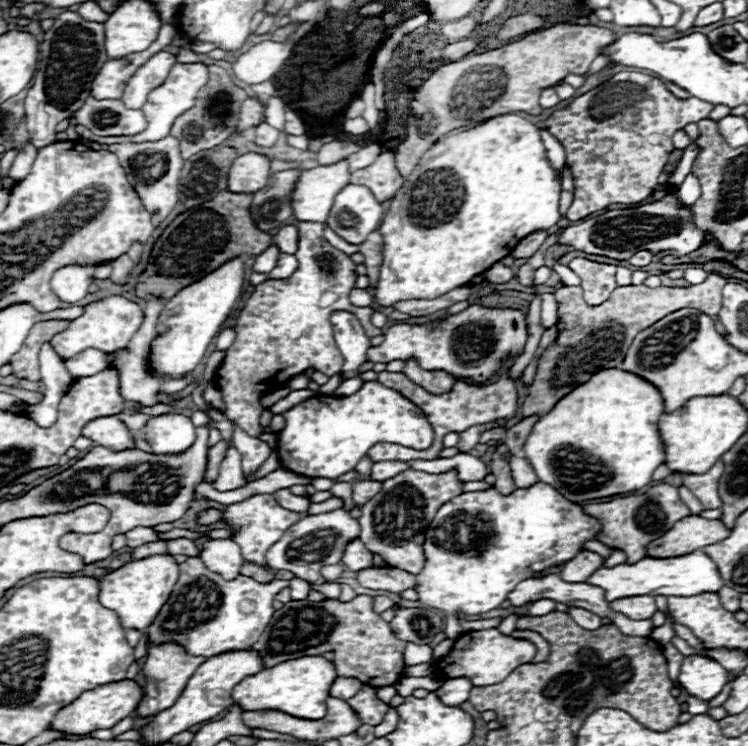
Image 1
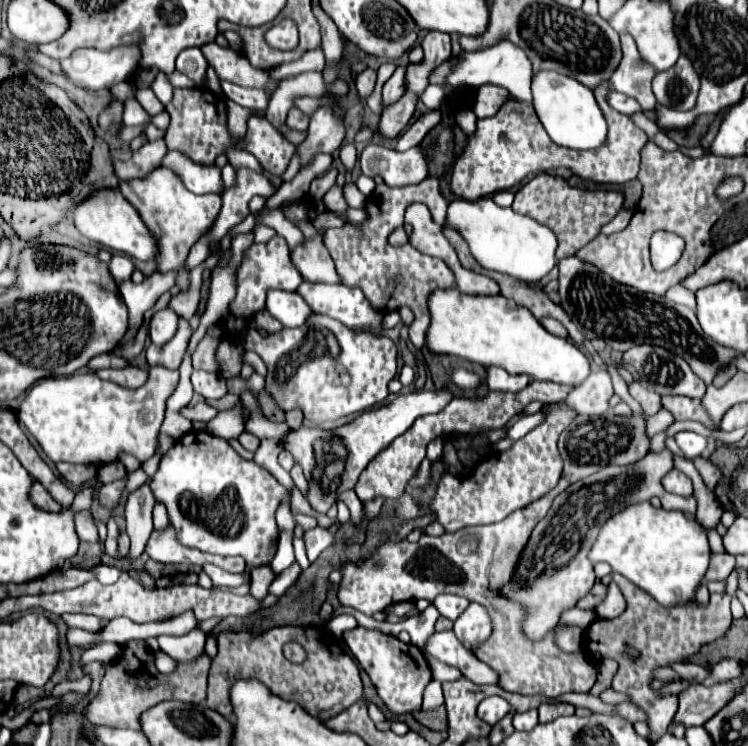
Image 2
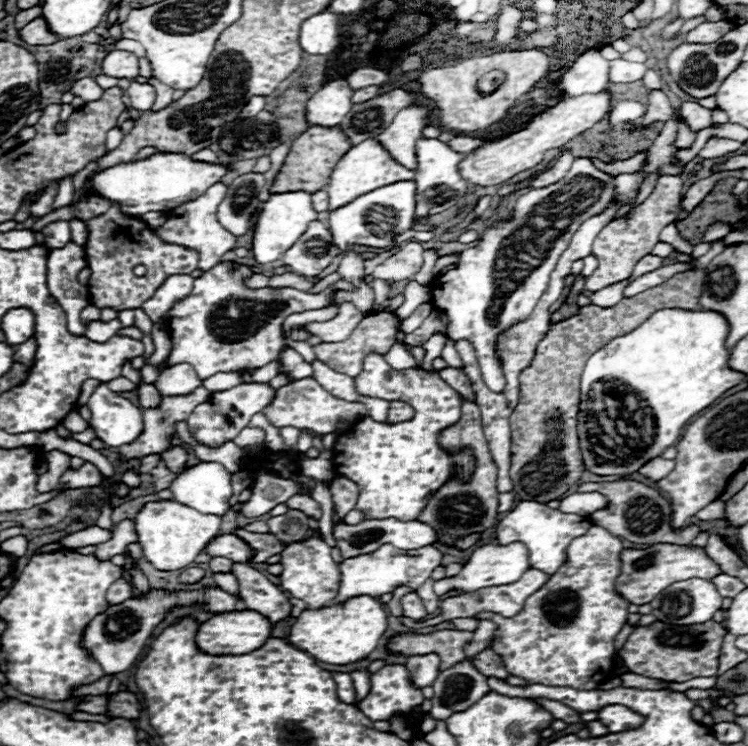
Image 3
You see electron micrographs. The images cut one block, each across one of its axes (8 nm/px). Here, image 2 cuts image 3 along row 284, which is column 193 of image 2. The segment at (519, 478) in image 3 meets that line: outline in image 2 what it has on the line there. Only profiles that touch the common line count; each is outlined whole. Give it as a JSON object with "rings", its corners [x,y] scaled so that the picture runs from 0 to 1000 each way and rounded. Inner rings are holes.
{"rings":[[[171,858],[158,866],[160,877],[152,885],[139,887],[142,901],[131,925],[131,936],[126,936],[112,952],[118,968],[187,979],[187,957],[217,938],[243,938],[257,944],[267,944],[275,938],[275,906],[283,887],[283,882],[275,874],[270,874],[257,887],[235,887],[235,898],[230,903],[217,903],[209,895],[206,874],[190,866],[184,858]]]}

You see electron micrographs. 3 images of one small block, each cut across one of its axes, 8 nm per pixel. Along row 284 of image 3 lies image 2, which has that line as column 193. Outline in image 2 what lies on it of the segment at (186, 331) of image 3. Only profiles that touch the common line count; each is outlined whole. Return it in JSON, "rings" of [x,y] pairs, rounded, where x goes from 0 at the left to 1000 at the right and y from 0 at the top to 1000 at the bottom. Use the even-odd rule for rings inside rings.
{"rings":[[[209,225],[193,239],[176,239],[171,244],[160,244],[158,255],[166,260],[166,265],[182,279],[195,306],[206,314],[211,322],[211,343],[209,343],[209,362],[211,365],[235,365],[235,383],[241,389],[251,389],[254,370],[249,357],[249,346],[254,332],[281,311],[286,295],[291,292],[291,284],[297,279],[297,268],[291,260],[273,260],[262,263],[249,255],[241,236],[235,231],[227,231],[227,225]]]}

